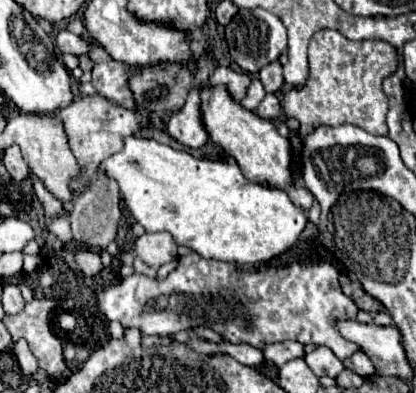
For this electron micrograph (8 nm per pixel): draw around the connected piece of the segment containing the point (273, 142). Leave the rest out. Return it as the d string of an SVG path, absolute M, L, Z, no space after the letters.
M210 86L202 90L202 120L212 142L222 146L226 154L230 154L238 162L242 174L250 182L268 184L280 190L286 190L288 186L294 184L290 168L292 164L290 140L280 136L270 120L258 118L254 112L244 110L238 102L230 98L230 94L226 94L226 90L222 90L222 86L218 86L218 90L210 90Z

